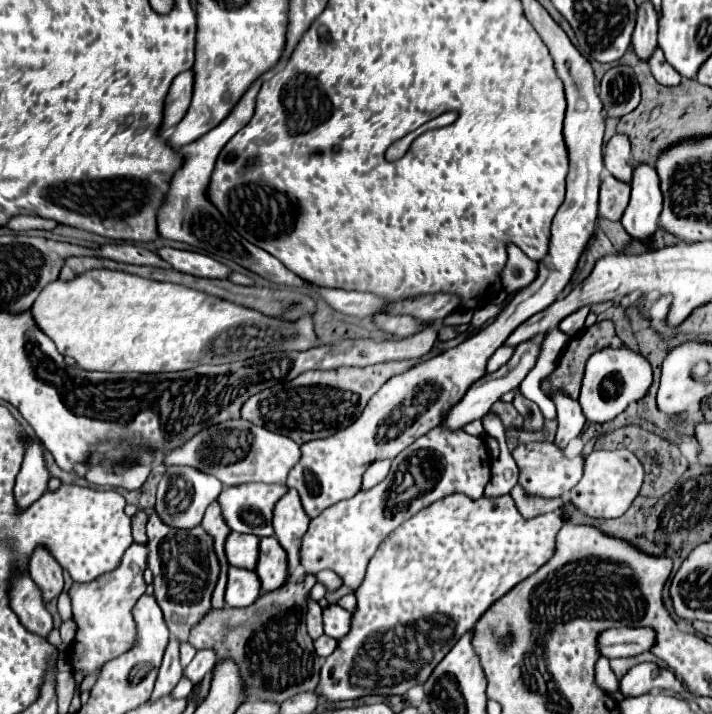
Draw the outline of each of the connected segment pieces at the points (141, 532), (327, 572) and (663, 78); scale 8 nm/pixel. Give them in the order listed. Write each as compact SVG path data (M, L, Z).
M138 511L132 517L132 535L134 535L134 541L146 541L146 521L148 521L148 515L144 511Z
M322 569L316 577L318 577L318 581L320 581L320 583L324 583L324 585L326 585L326 589L328 589L328 591L336 591L336 589L342 585L340 577L336 577L336 573L332 573L332 569Z
M656 49L656 53L652 55L652 61L648 61L648 65L650 65L650 71L652 71L654 79L656 79L660 85L666 85L666 87L680 85L680 81L682 81L680 73L676 73L676 71L664 61L664 53L660 53L660 49Z

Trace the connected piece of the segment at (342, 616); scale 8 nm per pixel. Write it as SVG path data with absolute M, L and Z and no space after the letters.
M328 605L324 611L324 633L340 639L344 637L344 633L348 633L348 623L350 623L350 613L346 609L342 609L340 605Z

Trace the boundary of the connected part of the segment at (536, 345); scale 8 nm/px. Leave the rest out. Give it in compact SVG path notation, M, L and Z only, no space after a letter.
M532 337L532 339L524 341L524 343L520 343L520 345L516 347L512 359L510 359L506 365L502 365L496 373L486 373L480 381L476 381L476 383L468 389L468 393L464 395L464 399L462 399L458 405L454 405L450 413L446 413L442 425L450 427L450 429L462 429L462 425L466 425L468 421L482 419L482 417L490 411L490 407L492 407L504 393L516 389L516 387L524 381L524 377L526 377L526 375L530 373L530 369L536 365L536 359L538 359L538 355L540 355L540 349L542 349L542 339L538 339L538 337Z

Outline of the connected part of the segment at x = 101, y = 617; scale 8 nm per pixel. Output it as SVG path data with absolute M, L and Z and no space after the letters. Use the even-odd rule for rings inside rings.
M134 543L124 555L120 569L104 573L90 583L74 583L70 587L72 611L78 623L78 633L72 643L72 655L70 655L74 671L82 669L84 675L88 675L100 665L104 665L104 661L110 661L112 657L118 657L134 647L138 637L136 637L136 621L132 617L132 607L146 591L144 583L146 567L148 567L148 547L144 543Z

